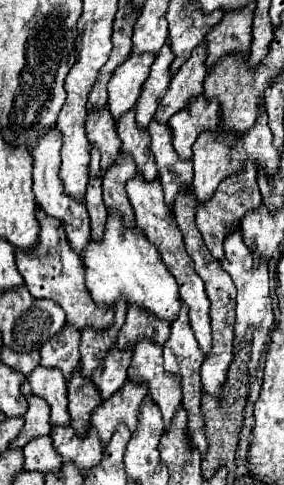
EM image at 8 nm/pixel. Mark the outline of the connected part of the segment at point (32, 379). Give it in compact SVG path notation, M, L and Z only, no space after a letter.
M41 365L35 367L33 373L29 373L21 383L21 391L23 395L39 395L47 399L53 425L69 425L67 381L59 369L49 369Z

